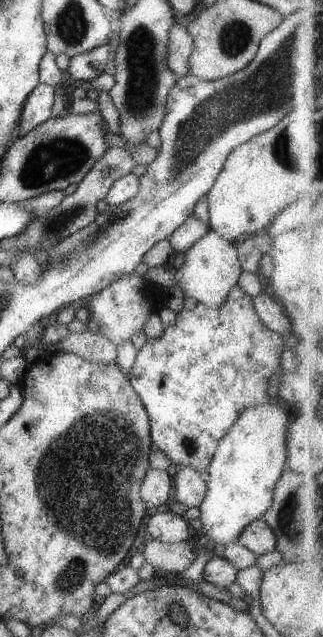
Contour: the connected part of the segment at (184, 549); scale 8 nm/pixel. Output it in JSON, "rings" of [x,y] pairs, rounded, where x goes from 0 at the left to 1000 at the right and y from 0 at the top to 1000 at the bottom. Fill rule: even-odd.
{"rings":[[[458,845],[440,871],[483,901],[548,903],[567,896],[604,873],[598,852],[576,846],[548,852],[511,852]]]}

